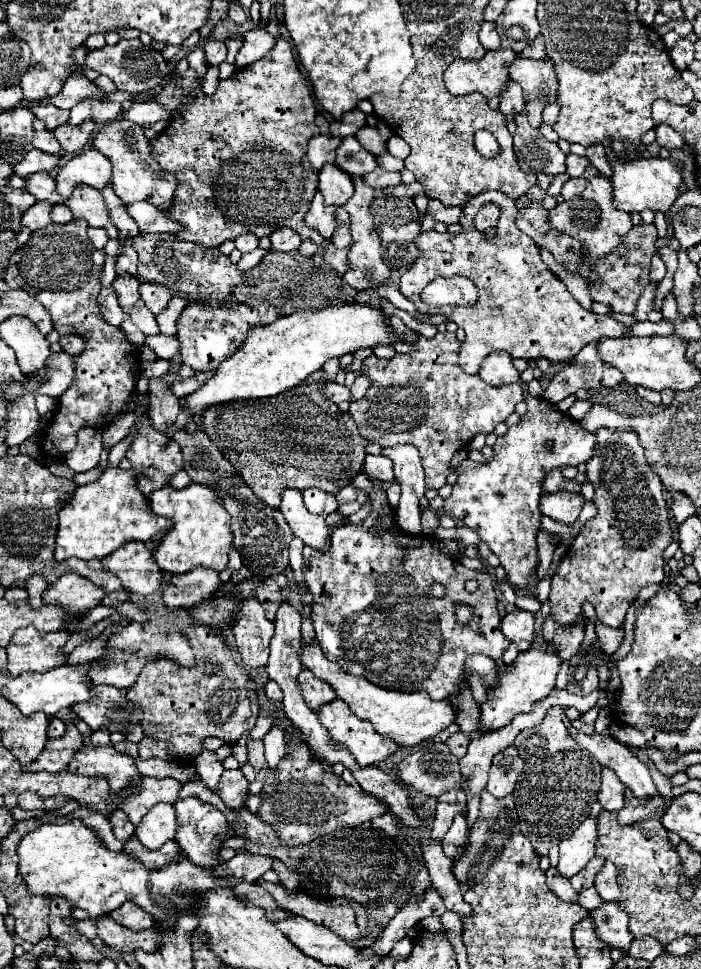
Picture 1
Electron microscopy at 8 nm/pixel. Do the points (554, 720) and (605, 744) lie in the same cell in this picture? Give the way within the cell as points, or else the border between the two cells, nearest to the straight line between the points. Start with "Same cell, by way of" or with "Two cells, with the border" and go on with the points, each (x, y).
Two cells, with the border (569, 729), (569, 735), (577, 742), (577, 745), (580, 745), (584, 750), (592, 754), (593, 757), (596, 757), (596, 760), (603, 767)

